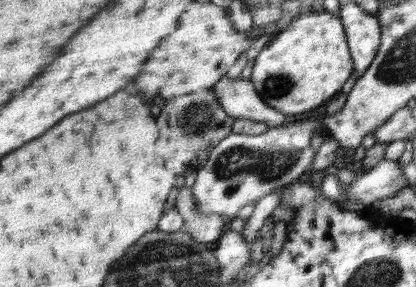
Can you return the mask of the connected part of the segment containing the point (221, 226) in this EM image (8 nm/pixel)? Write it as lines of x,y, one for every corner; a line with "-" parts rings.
182,187
172,205
183,217
182,230
190,233
194,240
201,244
215,243
228,231
228,223
231,219
216,212
212,214
202,214
198,212
198,206
194,202
191,187

